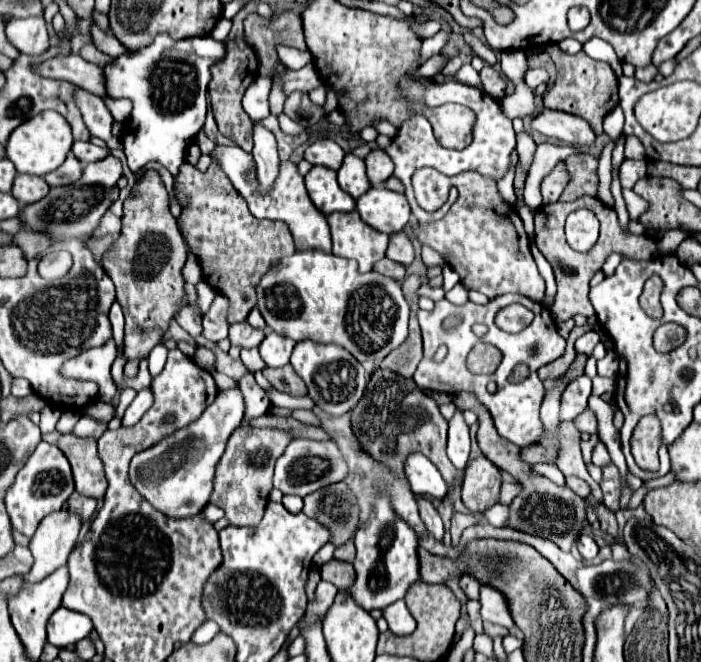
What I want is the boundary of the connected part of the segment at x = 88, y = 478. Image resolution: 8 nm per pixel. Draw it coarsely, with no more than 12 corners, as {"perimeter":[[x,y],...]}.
{"perimeter":[[43,434],[73,468],[75,490],[103,498],[107,478],[97,440]]}

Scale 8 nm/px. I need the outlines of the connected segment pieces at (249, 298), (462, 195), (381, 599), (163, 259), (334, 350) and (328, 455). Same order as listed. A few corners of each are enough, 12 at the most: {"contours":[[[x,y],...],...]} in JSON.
{"contours":[[[215,158],[185,162],[181,226],[203,278],[257,304],[261,276],[295,252],[285,222],[257,220]],[[479,172],[451,182],[459,198],[417,224],[461,276],[489,298],[541,302],[545,280],[517,210]],[[377,494],[355,534],[365,610],[405,598],[421,582],[419,538]],[[159,174],[103,254],[125,356],[147,358],[187,306],[187,246]],[[297,342],[291,366],[331,416],[357,406],[363,366],[337,344]],[[295,438],[273,484],[305,498],[341,482],[347,462],[335,442]]]}

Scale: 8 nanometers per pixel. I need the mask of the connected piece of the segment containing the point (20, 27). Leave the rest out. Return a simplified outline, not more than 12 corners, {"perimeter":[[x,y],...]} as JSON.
{"perimeter":[[43,17],[13,18],[7,40],[25,54],[43,54]]}

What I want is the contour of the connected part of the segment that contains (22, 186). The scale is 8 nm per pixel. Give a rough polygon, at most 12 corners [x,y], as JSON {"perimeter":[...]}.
{"perimeter":[[17,174],[11,194],[21,206],[45,198],[43,178]]}

